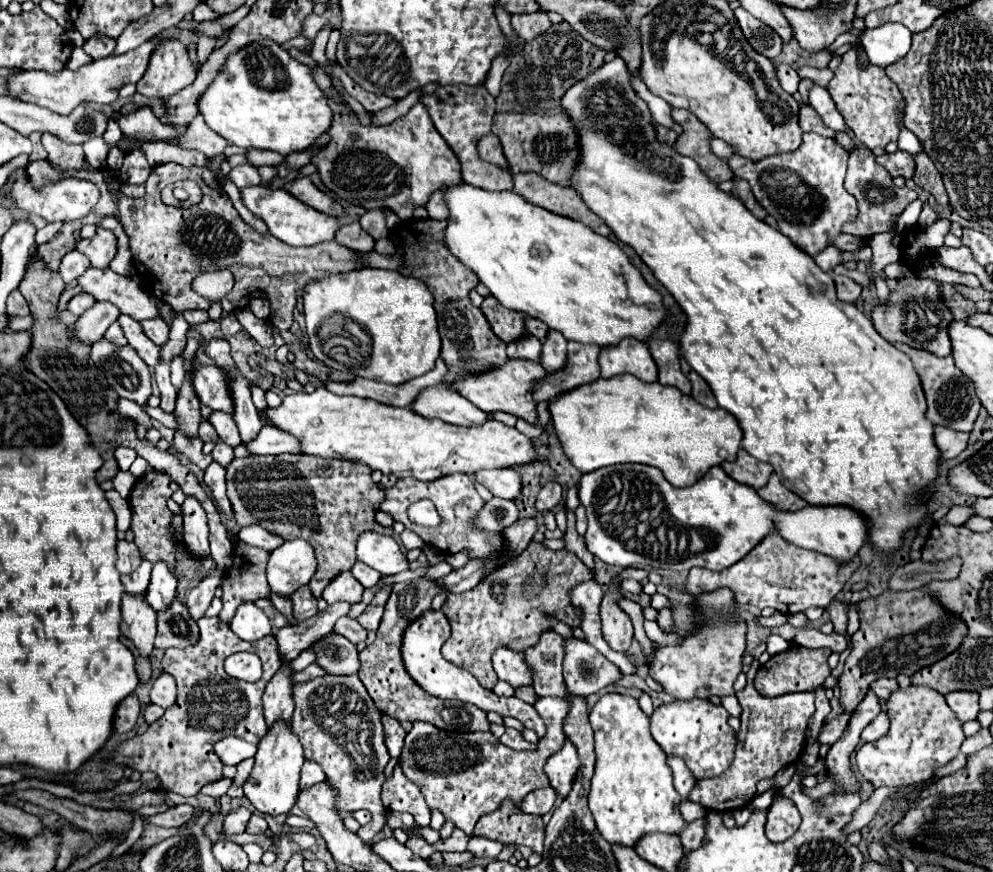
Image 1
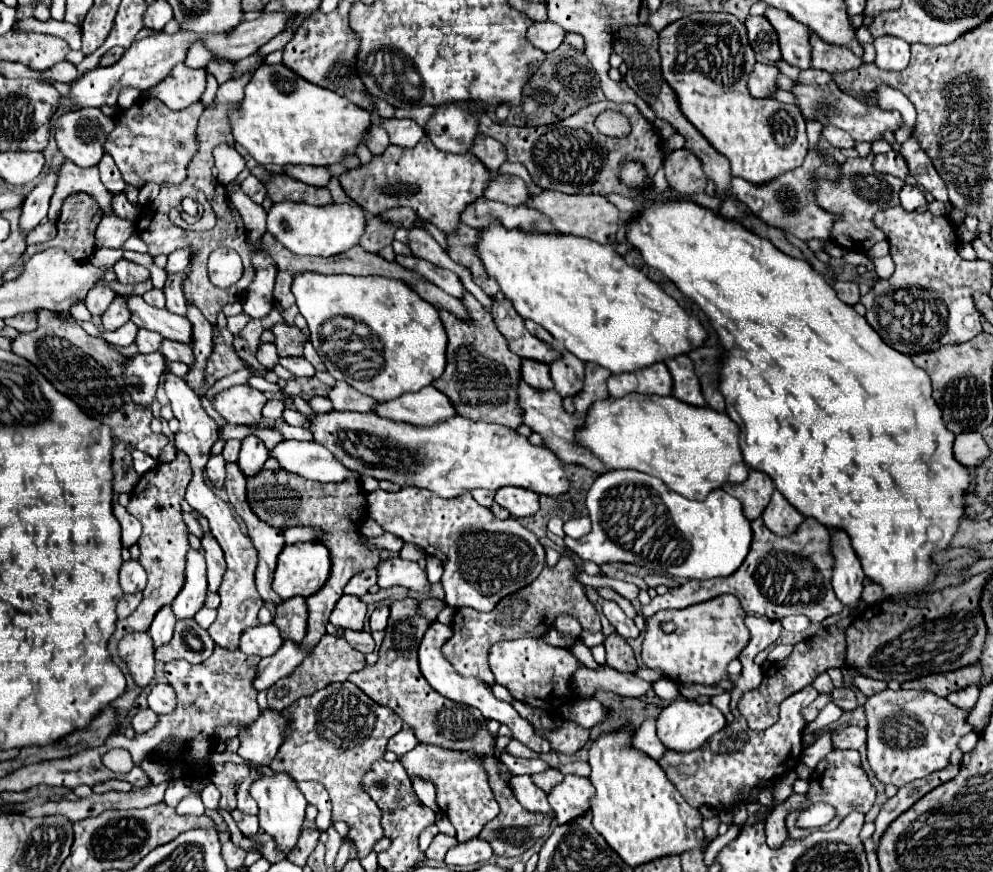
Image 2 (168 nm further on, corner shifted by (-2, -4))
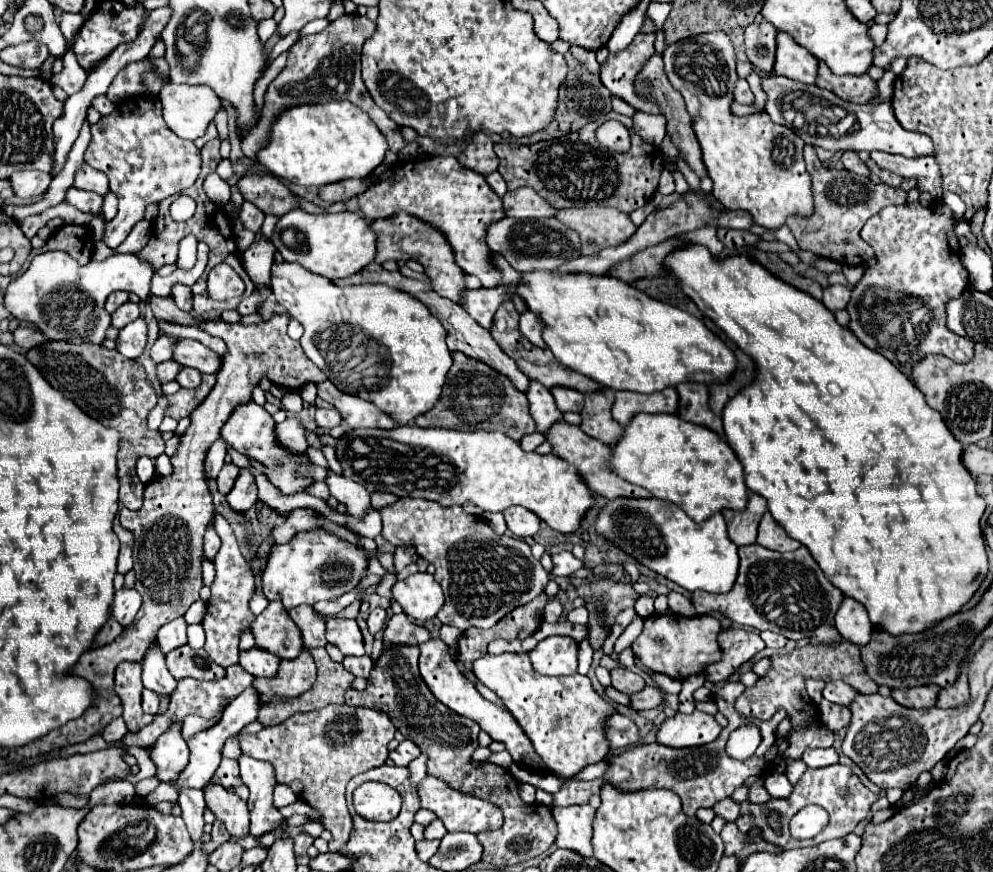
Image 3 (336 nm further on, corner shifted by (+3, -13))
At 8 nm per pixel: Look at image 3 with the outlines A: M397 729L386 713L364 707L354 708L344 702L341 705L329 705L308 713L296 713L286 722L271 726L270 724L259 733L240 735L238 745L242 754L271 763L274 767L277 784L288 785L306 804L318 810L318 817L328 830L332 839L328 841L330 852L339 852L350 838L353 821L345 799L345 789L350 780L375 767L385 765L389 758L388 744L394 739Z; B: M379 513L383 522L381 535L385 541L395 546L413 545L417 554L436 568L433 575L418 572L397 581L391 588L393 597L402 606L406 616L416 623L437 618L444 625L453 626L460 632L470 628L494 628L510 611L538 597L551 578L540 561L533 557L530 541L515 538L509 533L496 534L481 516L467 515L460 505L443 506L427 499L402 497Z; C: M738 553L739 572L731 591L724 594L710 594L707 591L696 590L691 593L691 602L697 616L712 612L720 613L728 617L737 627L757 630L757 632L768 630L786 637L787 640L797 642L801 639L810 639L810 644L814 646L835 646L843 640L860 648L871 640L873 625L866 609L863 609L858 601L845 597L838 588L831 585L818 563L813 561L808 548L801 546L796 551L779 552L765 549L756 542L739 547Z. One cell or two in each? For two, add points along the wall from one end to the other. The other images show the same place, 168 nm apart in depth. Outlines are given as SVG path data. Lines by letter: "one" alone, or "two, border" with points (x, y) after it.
A: one
B: two, border (433, 574), (444, 595), (443, 605), (439, 609), (437, 617)
C: two, border (844, 596), (834, 615), (834, 626), (841, 639)

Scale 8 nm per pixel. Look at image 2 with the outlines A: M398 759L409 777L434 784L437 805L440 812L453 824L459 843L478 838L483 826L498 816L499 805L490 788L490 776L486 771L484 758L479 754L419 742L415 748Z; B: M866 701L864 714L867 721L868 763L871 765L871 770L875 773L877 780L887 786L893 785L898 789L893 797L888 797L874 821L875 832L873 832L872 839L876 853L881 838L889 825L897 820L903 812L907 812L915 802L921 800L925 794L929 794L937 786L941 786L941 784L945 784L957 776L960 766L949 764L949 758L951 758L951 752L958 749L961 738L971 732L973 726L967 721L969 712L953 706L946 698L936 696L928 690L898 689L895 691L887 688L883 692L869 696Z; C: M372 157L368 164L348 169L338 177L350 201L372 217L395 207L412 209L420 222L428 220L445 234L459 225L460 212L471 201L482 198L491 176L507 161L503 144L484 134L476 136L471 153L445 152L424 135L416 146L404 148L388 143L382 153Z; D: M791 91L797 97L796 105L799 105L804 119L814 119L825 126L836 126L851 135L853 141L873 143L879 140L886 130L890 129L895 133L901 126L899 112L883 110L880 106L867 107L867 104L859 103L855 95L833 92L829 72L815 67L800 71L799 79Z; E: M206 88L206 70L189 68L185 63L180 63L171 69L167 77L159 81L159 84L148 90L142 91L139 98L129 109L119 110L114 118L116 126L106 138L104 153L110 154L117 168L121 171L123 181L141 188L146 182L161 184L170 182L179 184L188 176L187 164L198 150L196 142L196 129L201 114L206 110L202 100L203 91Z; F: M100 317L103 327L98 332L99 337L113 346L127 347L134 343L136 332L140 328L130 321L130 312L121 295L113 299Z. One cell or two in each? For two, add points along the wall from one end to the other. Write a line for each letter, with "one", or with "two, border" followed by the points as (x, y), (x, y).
A: one
B: two, border (948, 765), (928, 775), (914, 779), (898, 789)
C: two, border (471, 153), (481, 163), (492, 174)
D: one
E: two, border (142, 97), (151, 96), (160, 99), (172, 109), (187, 107), (194, 101), (199, 101)
F: two, border (130, 321), (115, 329), (101, 330)

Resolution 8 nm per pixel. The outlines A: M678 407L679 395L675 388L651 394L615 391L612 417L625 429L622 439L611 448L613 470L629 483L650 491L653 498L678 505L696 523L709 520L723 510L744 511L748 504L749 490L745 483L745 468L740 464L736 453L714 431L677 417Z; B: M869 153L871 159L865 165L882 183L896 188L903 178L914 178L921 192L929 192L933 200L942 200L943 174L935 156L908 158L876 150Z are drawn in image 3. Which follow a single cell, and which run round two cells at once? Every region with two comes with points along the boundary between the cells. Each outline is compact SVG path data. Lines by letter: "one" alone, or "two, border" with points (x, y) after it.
A: two, border (676, 416), (665, 412), (639, 412), (625, 426)
B: two, border (871, 159), (882, 168), (895, 172), (902, 178)

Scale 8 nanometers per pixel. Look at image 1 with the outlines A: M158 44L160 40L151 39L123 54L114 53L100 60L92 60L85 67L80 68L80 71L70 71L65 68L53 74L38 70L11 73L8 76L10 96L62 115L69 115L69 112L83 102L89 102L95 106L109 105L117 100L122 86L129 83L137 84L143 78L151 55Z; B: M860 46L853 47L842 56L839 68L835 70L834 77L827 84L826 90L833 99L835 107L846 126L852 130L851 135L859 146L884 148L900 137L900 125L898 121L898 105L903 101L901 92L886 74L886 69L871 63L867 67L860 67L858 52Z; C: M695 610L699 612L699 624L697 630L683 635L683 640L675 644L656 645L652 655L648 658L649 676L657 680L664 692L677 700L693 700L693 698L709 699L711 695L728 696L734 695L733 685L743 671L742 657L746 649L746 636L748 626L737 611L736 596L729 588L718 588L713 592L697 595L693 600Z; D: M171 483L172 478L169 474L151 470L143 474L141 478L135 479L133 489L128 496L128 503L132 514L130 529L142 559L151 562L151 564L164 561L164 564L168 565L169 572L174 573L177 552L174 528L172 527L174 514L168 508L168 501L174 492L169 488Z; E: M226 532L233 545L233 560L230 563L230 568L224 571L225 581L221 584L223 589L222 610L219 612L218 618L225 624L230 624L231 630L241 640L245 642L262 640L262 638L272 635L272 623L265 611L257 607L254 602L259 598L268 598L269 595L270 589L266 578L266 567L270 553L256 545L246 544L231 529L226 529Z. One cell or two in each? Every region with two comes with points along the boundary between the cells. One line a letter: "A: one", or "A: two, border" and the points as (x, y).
A: one
B: one
C: one
D: one
E: two, border (253, 603), (243, 603), (235, 611), (230, 623)

